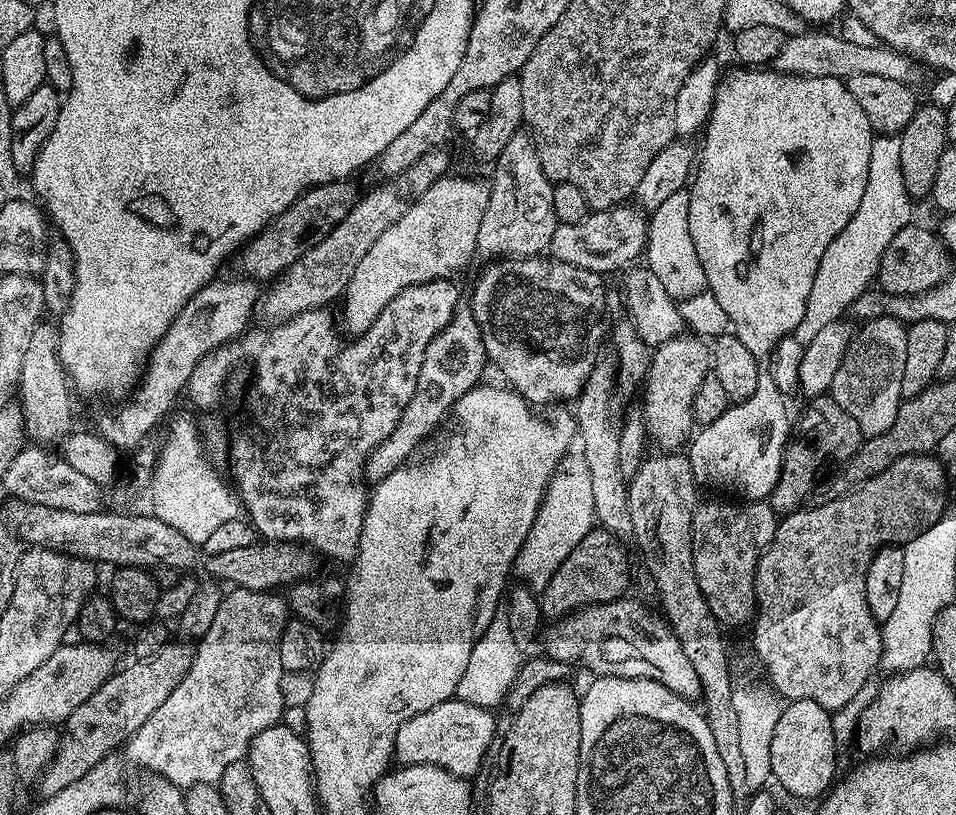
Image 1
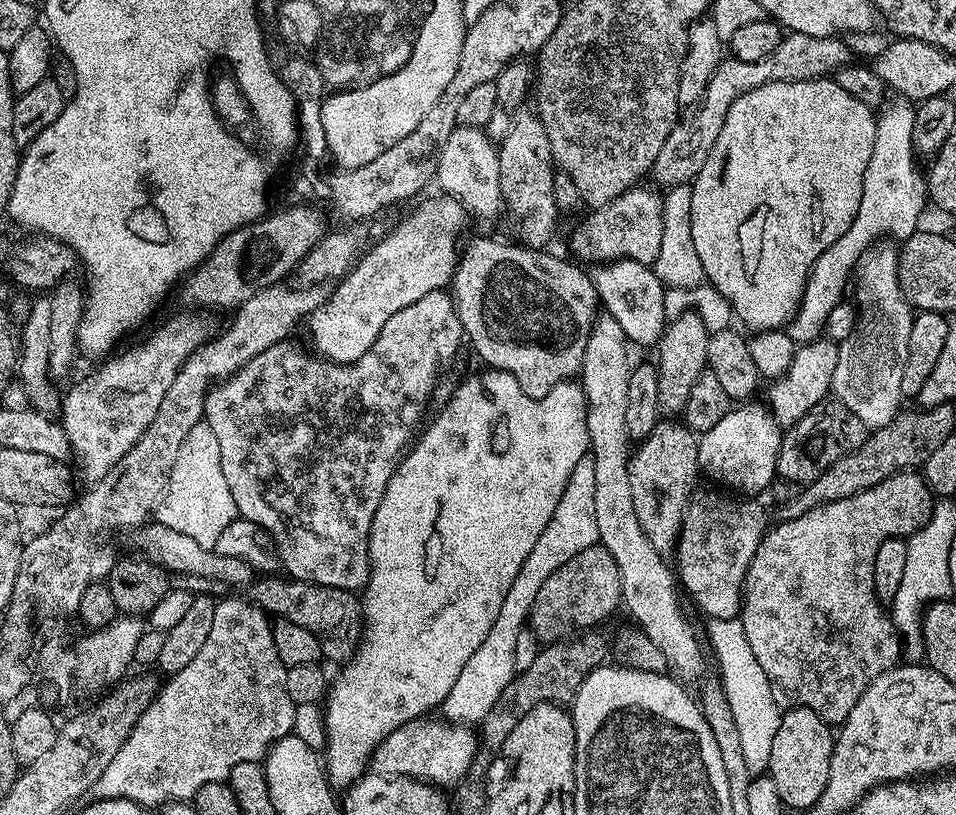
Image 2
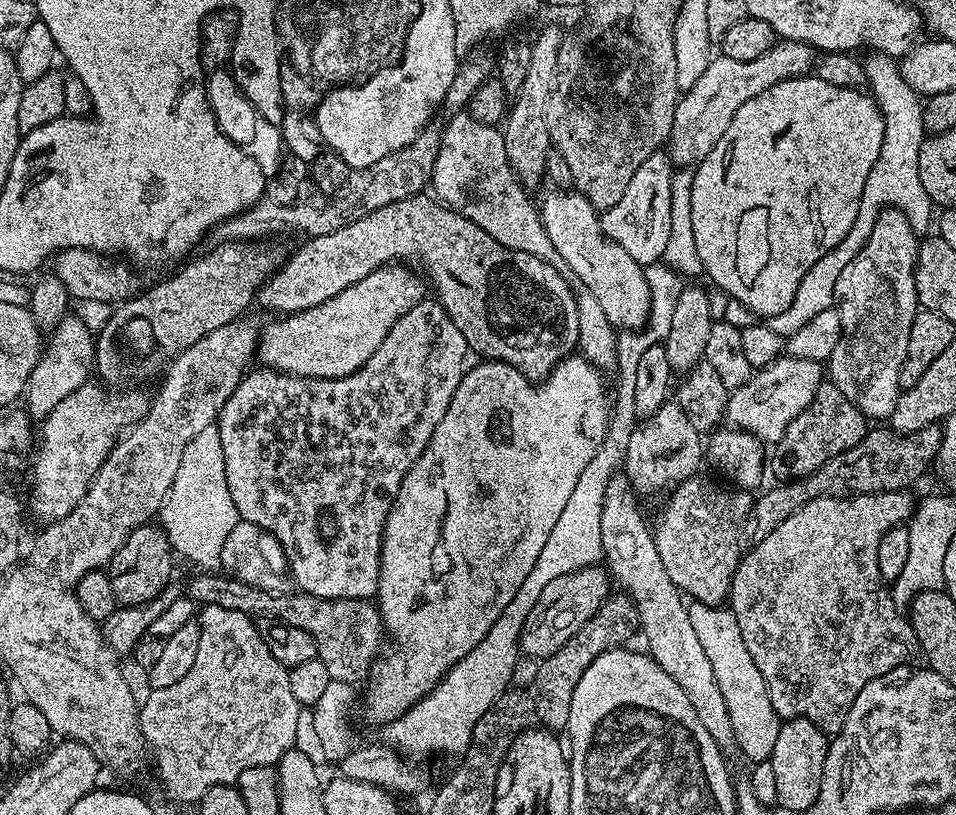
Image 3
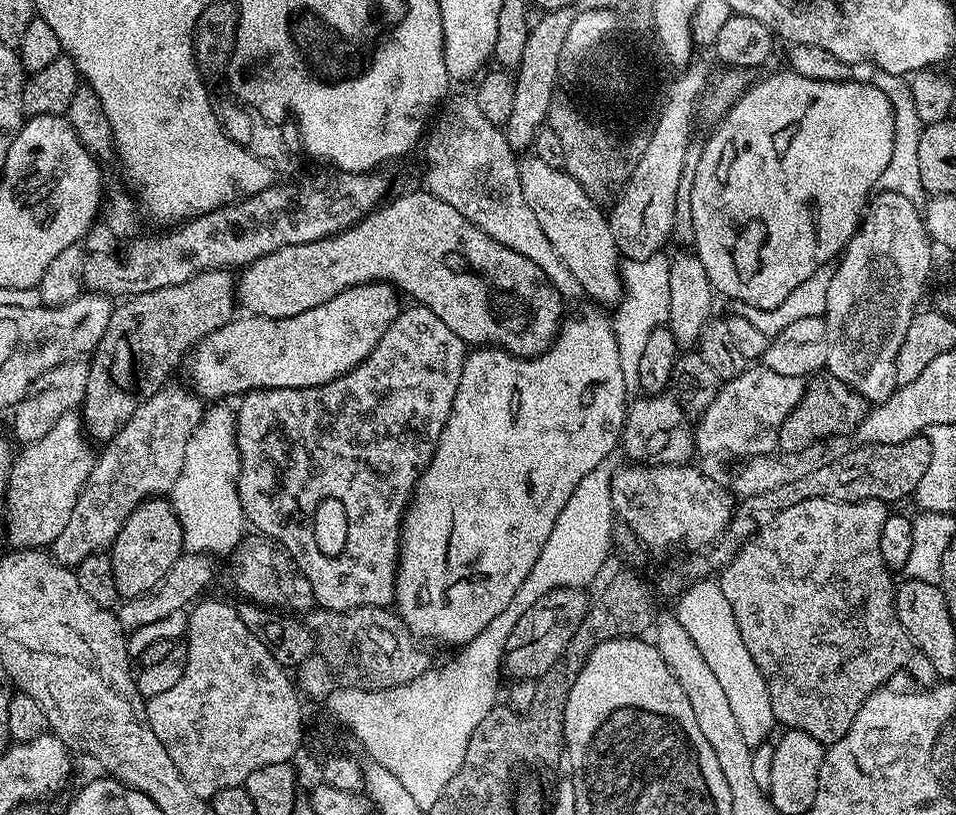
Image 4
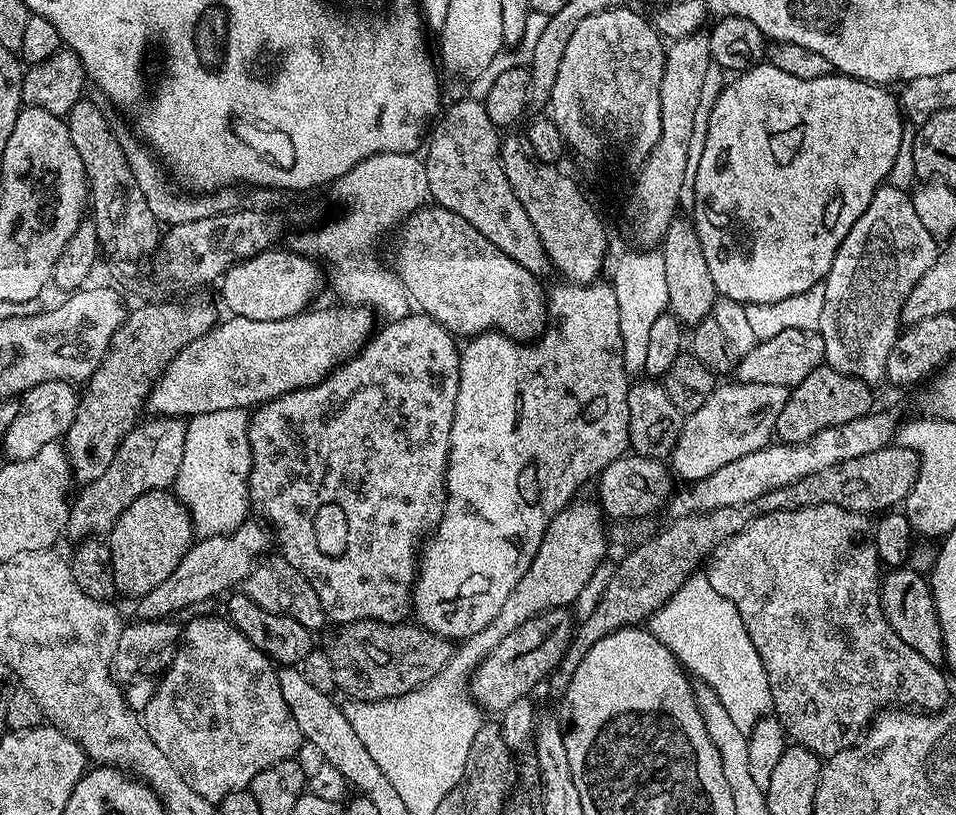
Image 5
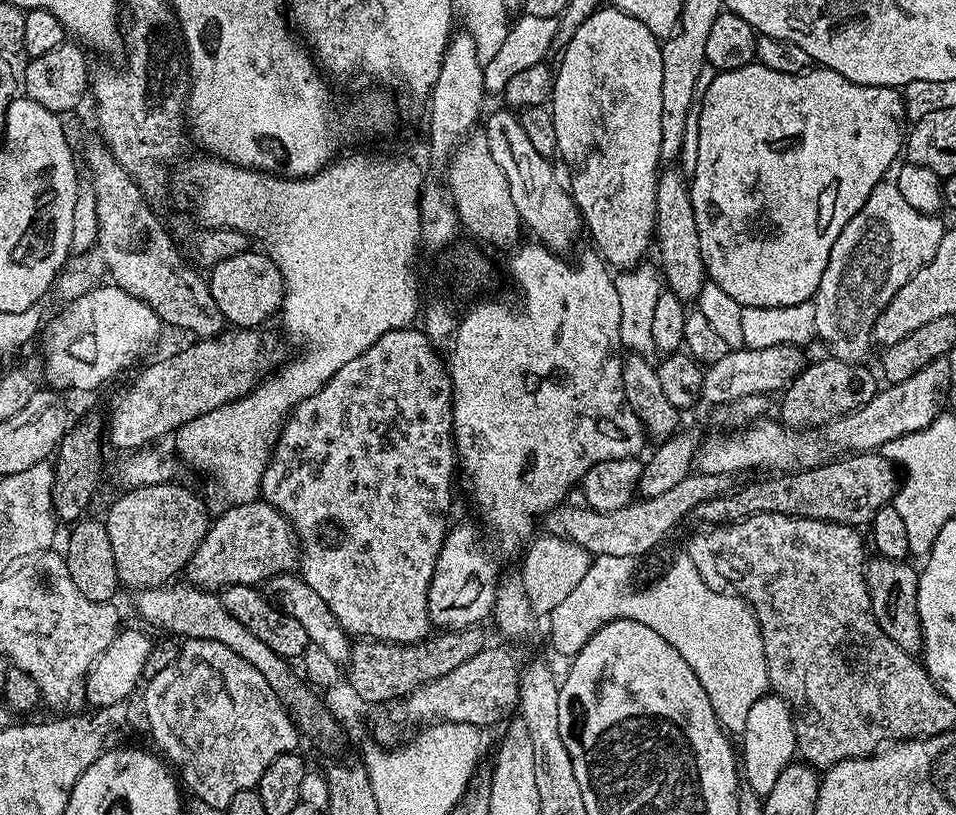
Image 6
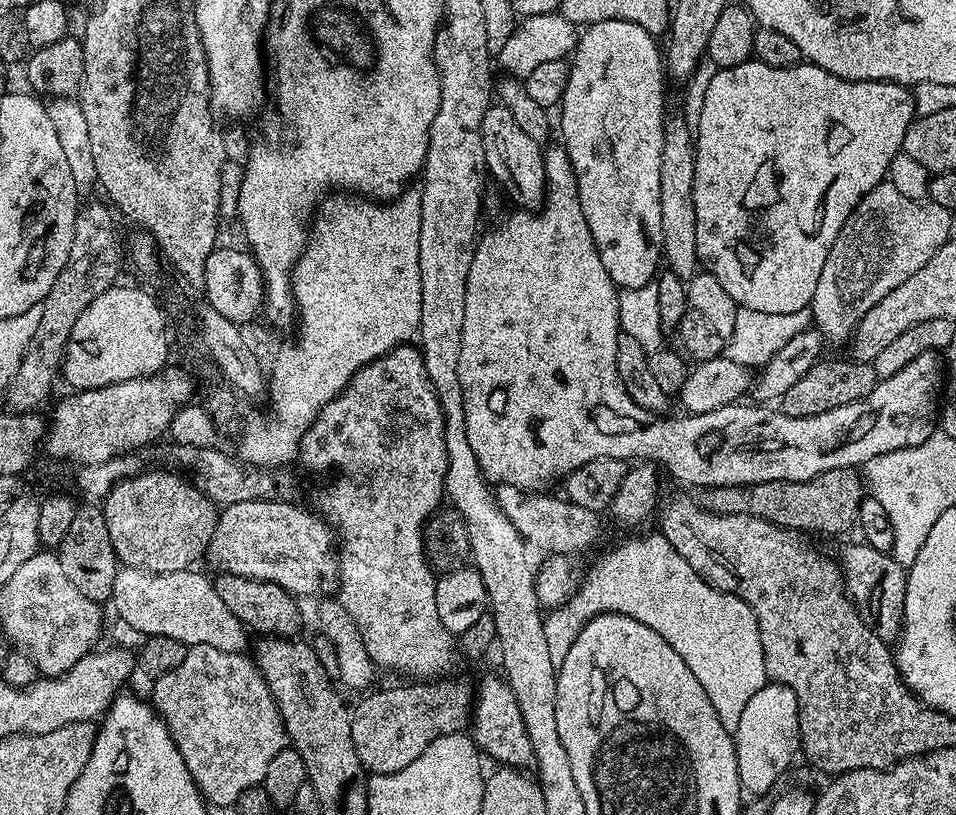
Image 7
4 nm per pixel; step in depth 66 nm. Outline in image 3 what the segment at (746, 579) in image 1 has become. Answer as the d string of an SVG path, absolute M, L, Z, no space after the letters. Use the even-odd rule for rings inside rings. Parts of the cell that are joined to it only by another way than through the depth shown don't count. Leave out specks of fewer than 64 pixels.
M695 475L684 480L681 484L677 484L675 488L671 489L668 500L668 505L664 508L664 513L660 516L660 521L654 524L654 531L652 537L658 546L658 554L662 558L662 566L666 566L666 574L670 574L670 582L674 582L674 586L680 589L685 597L691 598L697 604L715 604L717 606L723 605L729 599L732 590L732 579L740 565L740 557L742 555L742 547L740 548L740 531L745 531L748 523L748 517L752 514L752 505L754 503L754 496L748 490L728 490L732 492L723 492L718 485L712 480L700 480L699 475Z

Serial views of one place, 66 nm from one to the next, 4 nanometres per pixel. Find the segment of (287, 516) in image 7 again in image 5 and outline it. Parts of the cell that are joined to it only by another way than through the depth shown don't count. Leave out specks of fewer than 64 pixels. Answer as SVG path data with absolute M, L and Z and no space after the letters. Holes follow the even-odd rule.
M252 518L245 520L244 524L226 536L205 536L197 539L192 549L182 558L182 562L178 562L174 574L170 574L170 578L166 578L162 586L154 586L150 594L135 601L138 614L136 616L140 620L163 620L175 617L175 612L192 608L211 596L223 597L232 590L227 588L232 588L235 584L236 587L243 585L244 580L251 575L258 561L269 551L268 540L270 544L269 529Z

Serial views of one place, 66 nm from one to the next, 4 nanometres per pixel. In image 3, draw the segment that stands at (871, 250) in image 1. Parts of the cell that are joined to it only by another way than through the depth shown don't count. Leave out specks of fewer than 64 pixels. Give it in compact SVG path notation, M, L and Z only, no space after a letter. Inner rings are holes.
M869 51L863 57L864 73L868 79L867 87L870 95L880 107L884 116L882 130L882 150L878 150L878 162L874 162L874 170L870 170L870 178L866 178L866 190L862 190L862 202L858 210L858 218L854 218L854 226L834 250L830 250L810 270L806 270L806 278L798 286L798 294L794 294L794 302L782 310L782 314L767 317L766 323L774 334L787 338L794 330L802 330L806 322L822 314L822 310L833 307L834 286L838 286L838 278L842 270L862 250L866 238L870 238L870 230L874 230L874 222L886 208L899 208L908 216L912 229L917 234L924 234L928 223L933 223L934 205L922 186L922 178L918 178L918 154L926 139L922 114L924 106L922 97L910 88L906 80L900 76L897 61L885 52Z

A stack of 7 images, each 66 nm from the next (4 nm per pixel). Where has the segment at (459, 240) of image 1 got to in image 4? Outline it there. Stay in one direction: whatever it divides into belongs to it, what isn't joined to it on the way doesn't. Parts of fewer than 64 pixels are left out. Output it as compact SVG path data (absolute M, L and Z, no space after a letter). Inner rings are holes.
M387 282L355 284L352 288L342 290L342 294L330 298L330 302L322 302L322 306L302 310L302 314L294 314L290 318L275 320L251 314L241 315L241 320L240 317L234 318L201 340L191 353L191 391L205 401L220 402L223 396L240 398L250 392L260 392L263 388L322 388L363 365L374 346L378 346L382 334L386 334L396 315L402 311L399 299L397 289Z

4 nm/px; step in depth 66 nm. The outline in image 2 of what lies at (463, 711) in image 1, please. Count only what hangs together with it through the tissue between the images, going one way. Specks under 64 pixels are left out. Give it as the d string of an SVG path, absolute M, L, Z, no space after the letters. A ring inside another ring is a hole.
M421 718L398 726L398 730L389 734L374 750L370 761L371 771L378 776L410 776L414 780L422 780L437 786L445 786L444 784L459 785L471 770L473 760L477 759L477 733L471 727L459 722L445 722L440 718L432 719Z

